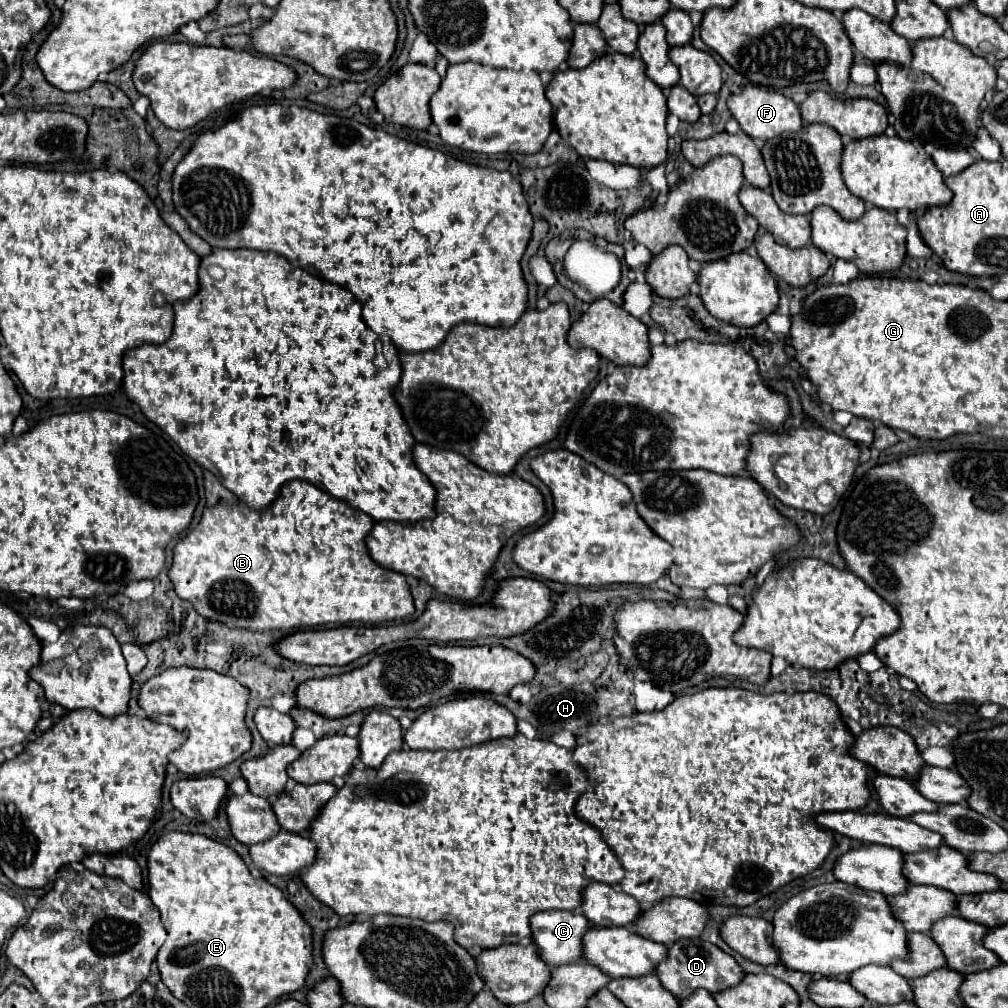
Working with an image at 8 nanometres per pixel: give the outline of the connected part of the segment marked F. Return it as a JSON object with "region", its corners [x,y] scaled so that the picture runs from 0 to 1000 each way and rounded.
{"region":[[[740,84],[736,94],[726,94],[722,98],[722,106],[724,106],[728,118],[734,122],[736,130],[752,140],[762,140],[768,134],[774,134],[778,130],[790,132],[790,130],[796,130],[796,126],[798,126],[794,106],[786,98],[782,98],[770,90],[754,88],[752,84]]]}

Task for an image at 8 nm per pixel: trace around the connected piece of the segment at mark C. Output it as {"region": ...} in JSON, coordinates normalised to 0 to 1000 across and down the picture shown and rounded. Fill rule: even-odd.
{"region":[[[538,904],[528,912],[528,932],[536,939],[542,955],[548,959],[577,953],[579,928],[585,924],[585,914],[575,904]]]}

